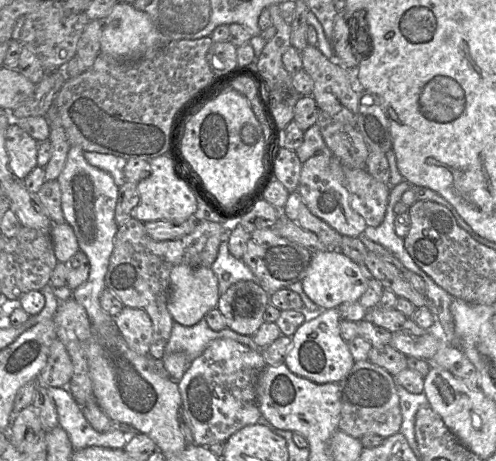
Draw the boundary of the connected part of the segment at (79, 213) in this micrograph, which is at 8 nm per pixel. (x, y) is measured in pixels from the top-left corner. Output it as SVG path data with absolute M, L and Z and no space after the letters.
M75 145L69 148L67 160L58 181L65 222L72 227L79 250L86 254L90 263L87 280L73 291L72 298L86 310L93 332L114 334L116 331L114 317L111 317L101 308L100 296L106 288L105 276L119 227L115 221L119 187L110 174L90 165L84 157L84 150Z

